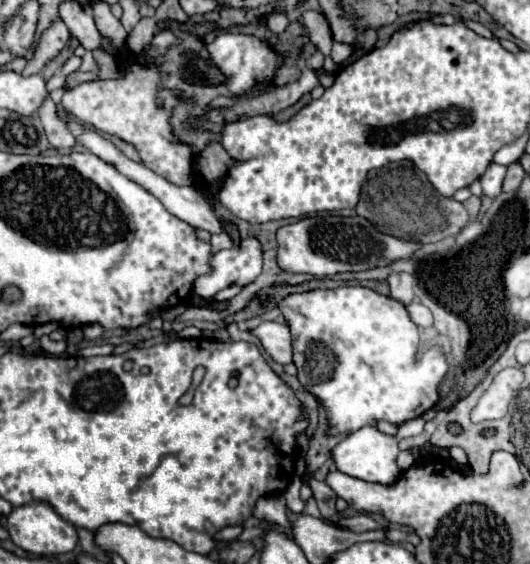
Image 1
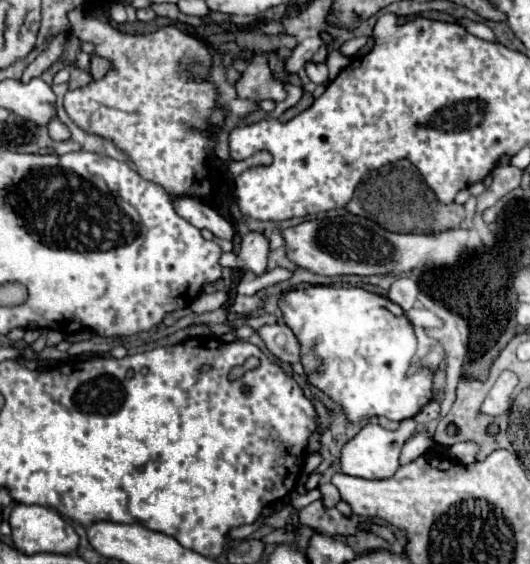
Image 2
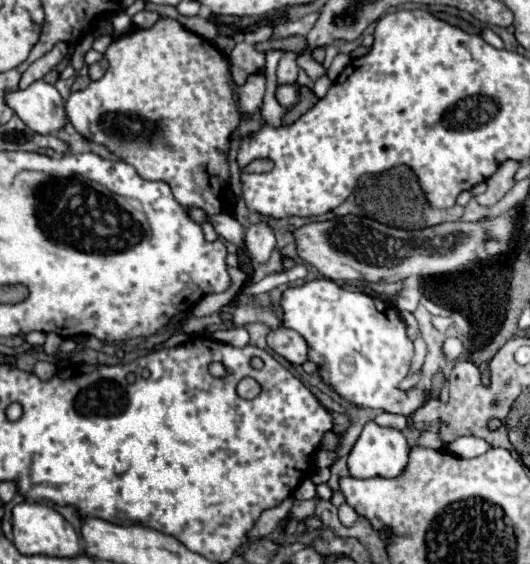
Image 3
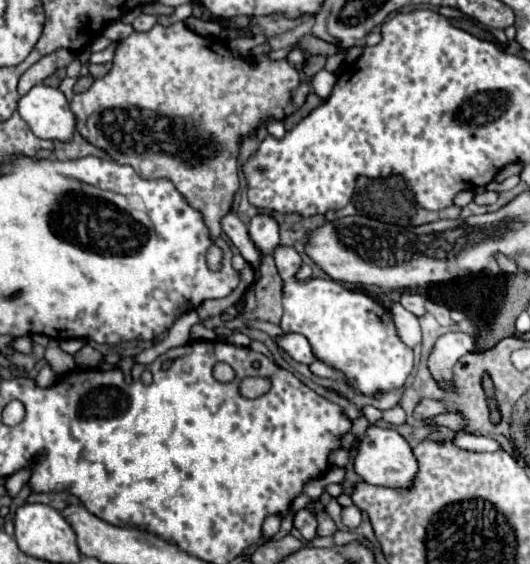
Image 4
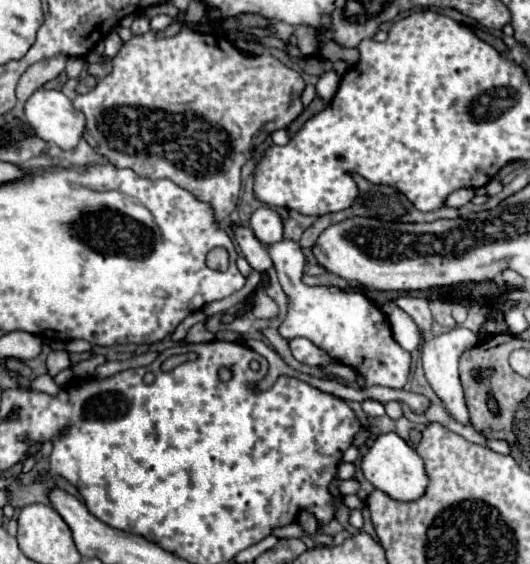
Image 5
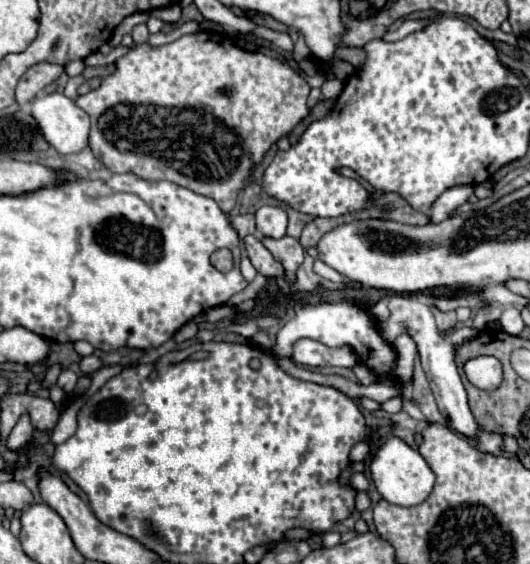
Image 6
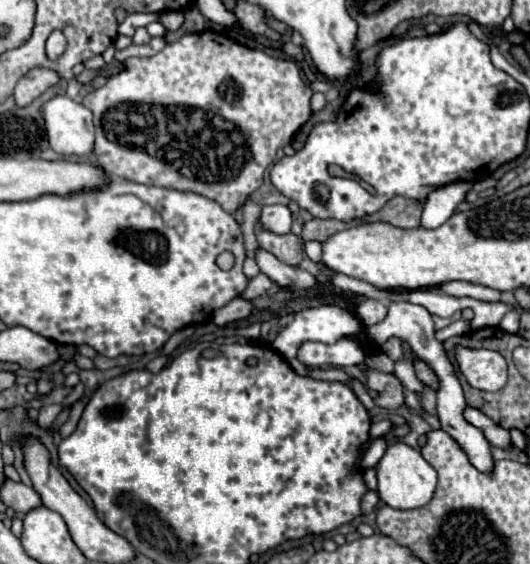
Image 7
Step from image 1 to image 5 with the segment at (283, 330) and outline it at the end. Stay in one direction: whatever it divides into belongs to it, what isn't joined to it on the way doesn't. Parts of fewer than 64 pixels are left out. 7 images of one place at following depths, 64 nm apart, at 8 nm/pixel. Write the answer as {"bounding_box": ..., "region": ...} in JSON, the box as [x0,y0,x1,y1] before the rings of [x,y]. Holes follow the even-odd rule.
{"bounding_box":[290,338,338,366],"region":[[[294,338],[290,342],[290,350],[292,356],[308,366],[328,366],[328,364],[338,364],[336,358],[332,358],[326,350],[318,348],[316,344],[312,344],[308,338]]]}

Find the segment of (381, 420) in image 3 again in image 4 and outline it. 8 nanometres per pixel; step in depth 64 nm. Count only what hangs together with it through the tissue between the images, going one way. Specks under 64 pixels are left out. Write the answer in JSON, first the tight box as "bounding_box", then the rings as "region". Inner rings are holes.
{"bounding_box":[382,404,406,424],"region":[[[396,404],[394,408],[390,408],[390,410],[384,410],[384,414],[382,414],[382,420],[390,422],[390,424],[404,424],[404,422],[406,422],[406,414],[404,414],[402,406],[400,406],[400,404]]]}

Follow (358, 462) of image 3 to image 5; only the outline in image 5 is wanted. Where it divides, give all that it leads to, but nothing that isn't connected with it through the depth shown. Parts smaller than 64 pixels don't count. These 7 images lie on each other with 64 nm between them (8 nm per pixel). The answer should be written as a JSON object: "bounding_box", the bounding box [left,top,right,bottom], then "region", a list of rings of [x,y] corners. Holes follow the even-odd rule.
{"bounding_box":[360,400,428,502],"region":[[[365,400],[361,403],[363,411],[369,417],[379,417],[385,414],[384,405],[378,401]],[[378,436],[370,446],[368,454],[362,458],[360,468],[366,480],[374,484],[374,488],[382,490],[384,494],[388,494],[398,502],[414,502],[422,498],[428,488],[428,474],[424,468],[424,460],[400,436]]]}

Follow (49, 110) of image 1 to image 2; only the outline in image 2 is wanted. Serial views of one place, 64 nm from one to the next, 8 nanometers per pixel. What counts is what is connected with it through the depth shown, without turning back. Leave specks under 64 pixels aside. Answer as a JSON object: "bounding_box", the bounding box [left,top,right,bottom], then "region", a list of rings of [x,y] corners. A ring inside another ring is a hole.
{"bounding_box":[48,118,70,140],"region":[[[54,118],[54,120],[48,124],[48,132],[50,132],[50,136],[52,136],[54,140],[68,140],[68,138],[70,138],[70,130],[68,130],[58,118]]]}

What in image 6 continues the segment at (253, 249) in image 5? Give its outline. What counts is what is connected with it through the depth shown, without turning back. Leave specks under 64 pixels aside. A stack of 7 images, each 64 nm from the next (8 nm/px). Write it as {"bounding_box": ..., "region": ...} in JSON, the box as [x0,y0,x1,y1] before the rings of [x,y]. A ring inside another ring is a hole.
{"bounding_box":[244,236,284,278],"region":[[[246,236],[244,238],[246,248],[248,248],[248,256],[254,264],[254,268],[264,274],[266,278],[284,278],[284,268],[280,266],[280,262],[262,246],[262,242],[256,236]]]}

